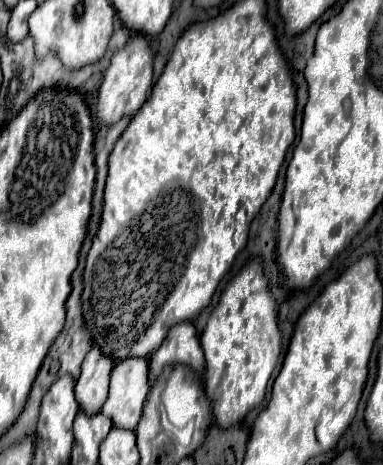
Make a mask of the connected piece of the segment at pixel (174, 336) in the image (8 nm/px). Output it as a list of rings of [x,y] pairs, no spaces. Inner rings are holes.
[[[191,322],[175,324],[167,334],[167,338],[163,340],[163,346],[151,356],[149,360],[151,384],[157,380],[157,376],[167,364],[187,364],[199,376],[203,376],[205,358],[203,358],[203,350],[201,350],[195,326]]]

